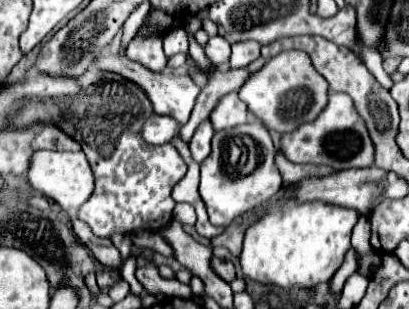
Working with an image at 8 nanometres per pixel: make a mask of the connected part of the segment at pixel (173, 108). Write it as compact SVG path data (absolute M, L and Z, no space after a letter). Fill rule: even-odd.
M103 53L103 55L95 61L95 65L97 65L101 71L117 73L117 75L121 75L121 77L133 81L133 83L139 85L141 89L145 89L145 93L147 93L147 97L149 97L149 101L151 101L151 105L153 105L153 113L173 117L173 119L179 123L179 127L189 121L189 115L191 115L191 111L193 111L193 105L195 105L195 99L197 99L197 95L199 95L199 91L201 91L201 87L197 87L189 75L177 75L177 73L171 73L171 71L165 71L165 73L151 73L151 71L145 69L143 65L129 61L123 53L119 53L119 55Z

